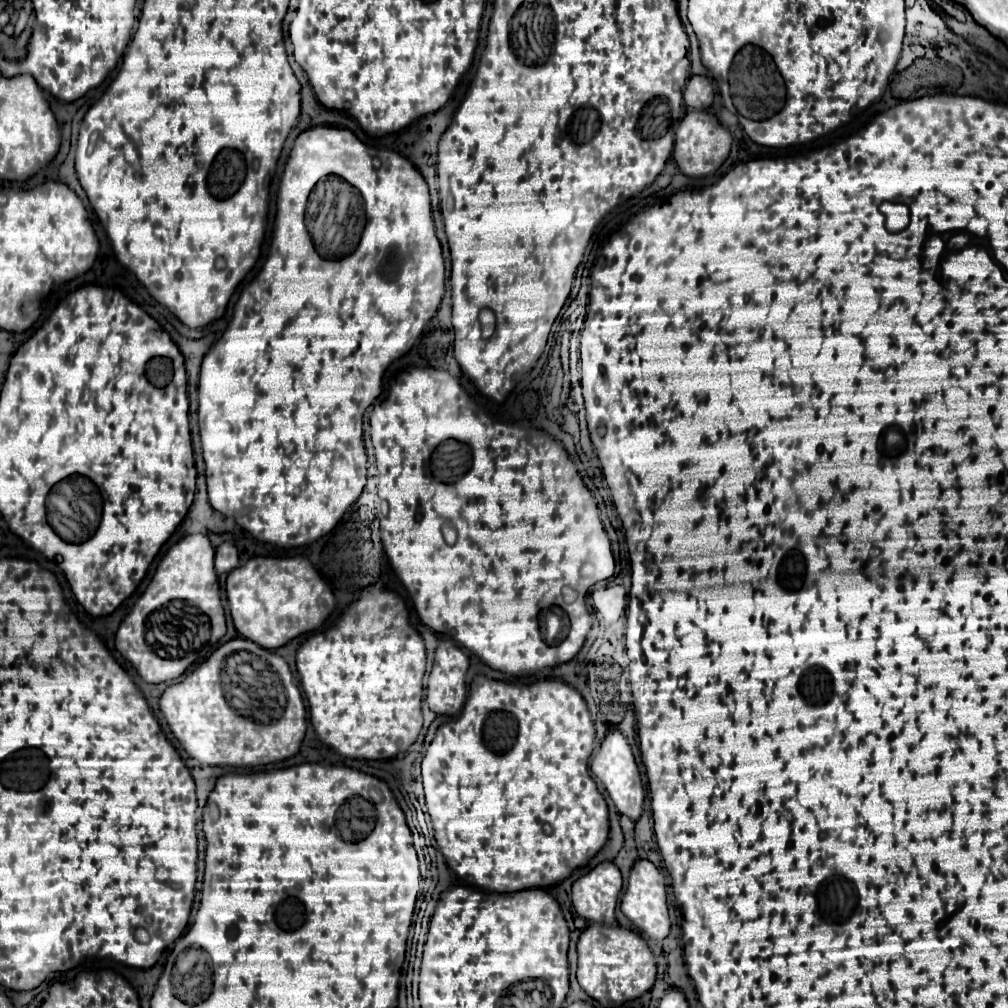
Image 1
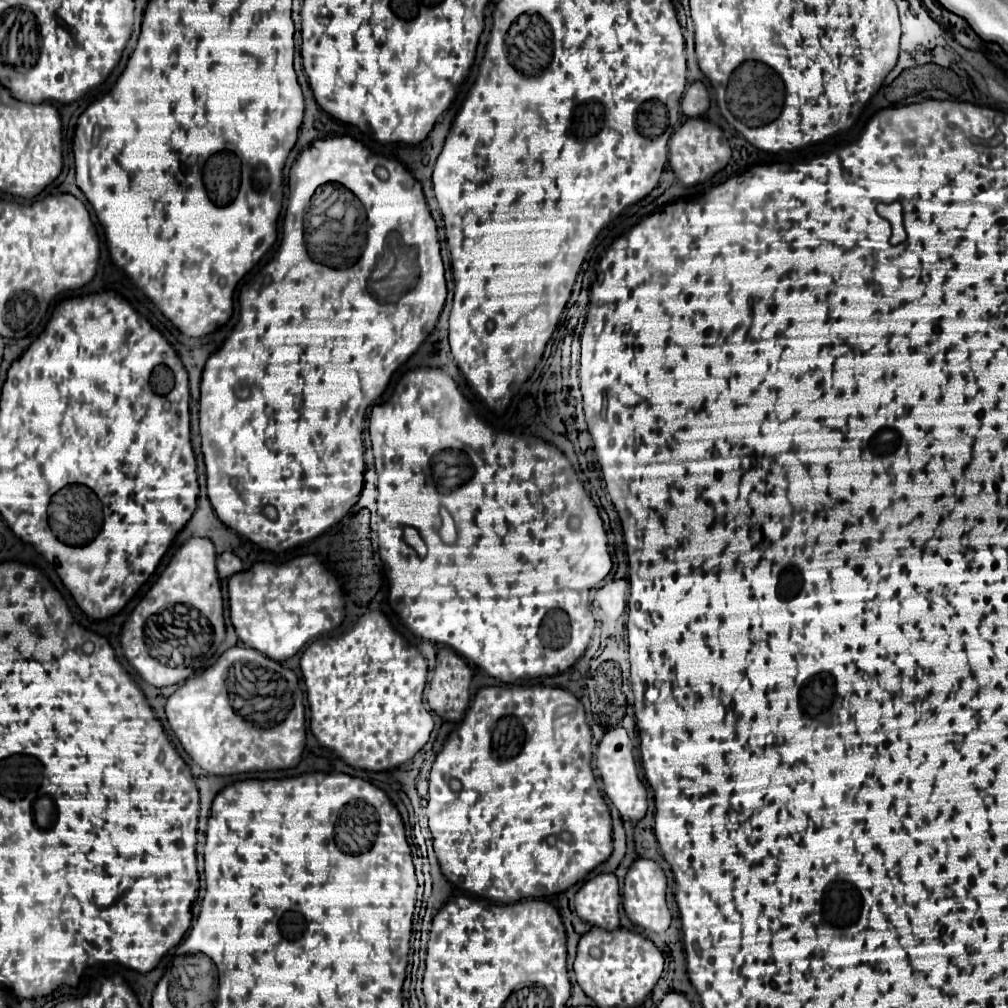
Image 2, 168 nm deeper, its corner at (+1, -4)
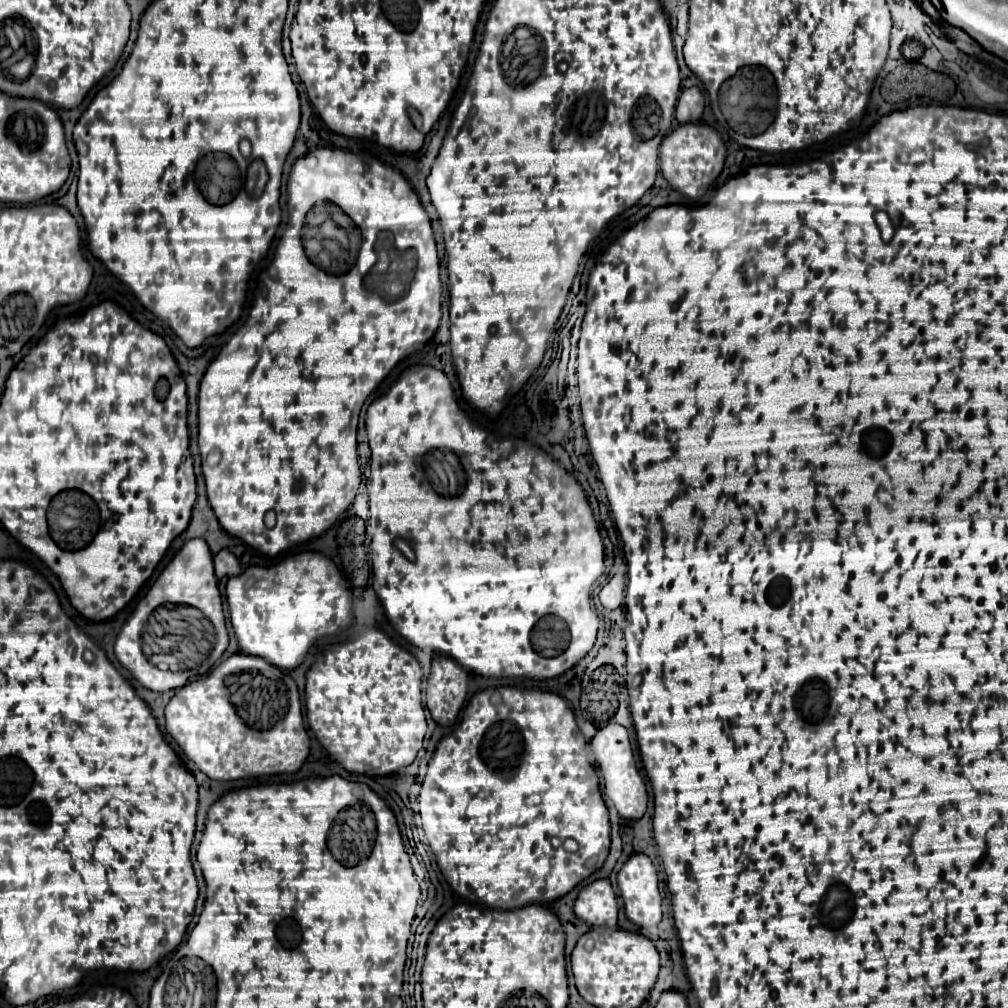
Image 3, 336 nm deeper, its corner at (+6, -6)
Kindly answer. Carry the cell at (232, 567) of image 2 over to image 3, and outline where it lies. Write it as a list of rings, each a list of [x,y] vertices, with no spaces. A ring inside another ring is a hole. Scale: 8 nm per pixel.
[[[220,550],[220,552],[214,556],[214,566],[216,566],[216,576],[218,576],[218,578],[238,576],[238,574],[242,572],[236,556],[234,556],[230,550]]]

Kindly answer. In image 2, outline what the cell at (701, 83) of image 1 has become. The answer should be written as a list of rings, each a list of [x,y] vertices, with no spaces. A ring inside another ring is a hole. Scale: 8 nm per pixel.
[[[693,82],[687,86],[681,100],[681,110],[685,116],[703,116],[709,108],[709,92],[703,82]]]

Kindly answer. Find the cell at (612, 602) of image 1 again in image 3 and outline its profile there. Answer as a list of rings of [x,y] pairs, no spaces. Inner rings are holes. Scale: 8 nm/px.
[[[614,574],[612,580],[600,590],[600,602],[606,610],[616,610],[624,602],[624,590],[626,590],[626,578],[622,574]]]

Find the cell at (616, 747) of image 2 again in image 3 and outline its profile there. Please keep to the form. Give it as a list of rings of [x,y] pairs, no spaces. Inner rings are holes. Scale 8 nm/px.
[[[610,722],[608,726],[604,726],[596,732],[596,736],[590,740],[589,747],[596,758],[596,765],[600,769],[599,774],[606,784],[604,793],[614,802],[618,814],[628,820],[640,820],[646,812],[648,792],[646,792],[646,784],[644,784],[644,780],[636,768],[636,762],[634,762],[628,730],[616,722]]]

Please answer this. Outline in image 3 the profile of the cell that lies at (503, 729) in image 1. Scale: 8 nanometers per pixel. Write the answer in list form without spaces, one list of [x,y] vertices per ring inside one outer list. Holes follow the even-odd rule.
[[[508,686],[486,688],[472,696],[472,700],[468,702],[468,706],[464,710],[462,722],[455,731],[454,734],[444,737],[438,744],[436,752],[428,764],[424,788],[418,796],[422,826],[424,826],[428,844],[436,856],[436,862],[438,862],[446,882],[452,886],[454,892],[458,892],[466,900],[482,902],[482,904],[496,908],[496,910],[514,910],[514,908],[522,908],[526,904],[546,904],[546,902],[558,900],[558,898],[566,896],[584,878],[588,878],[592,872],[602,868],[602,864],[608,856],[608,850],[610,850],[608,808],[606,808],[602,794],[600,794],[600,782],[598,782],[596,770],[592,772],[588,766],[586,740],[576,726],[576,720],[574,720],[574,714],[572,714],[568,702],[562,696],[535,688],[527,689],[527,692],[526,689]],[[554,836],[560,840],[566,840],[566,838],[578,840],[580,850],[574,854],[568,854],[562,846],[554,848],[550,842]]]

